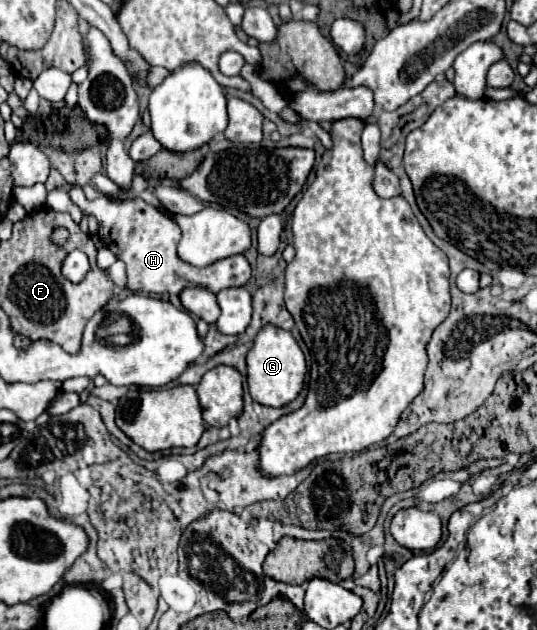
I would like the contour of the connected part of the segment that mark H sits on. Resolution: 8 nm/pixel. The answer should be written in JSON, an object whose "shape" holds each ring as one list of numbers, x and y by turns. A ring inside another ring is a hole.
{"shape":[[70,186,68,196,84,214,94,214,98,218,98,236,114,252,114,256,126,264,128,288,132,292,178,296,182,290,186,290,186,286,202,286,210,292,220,292,224,288,244,286,252,276,252,268,244,254,222,258,206,268,196,268,188,262,182,262,176,252,178,240,182,236,178,224,168,214,146,204,140,198,134,198,130,202,114,202,106,196,88,200,80,186]]}

